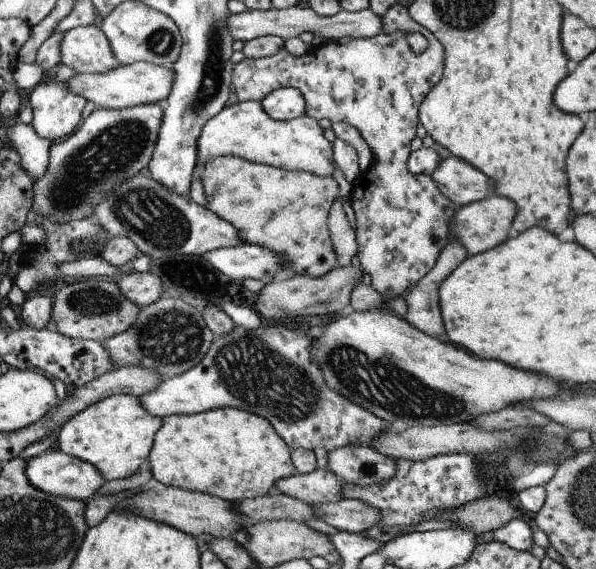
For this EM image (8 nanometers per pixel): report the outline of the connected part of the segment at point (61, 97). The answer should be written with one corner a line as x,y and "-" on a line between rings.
65,81
39,83
31,96
29,104
33,108
33,128
48,141
61,141
69,136
83,121
81,114
88,100
70,91

